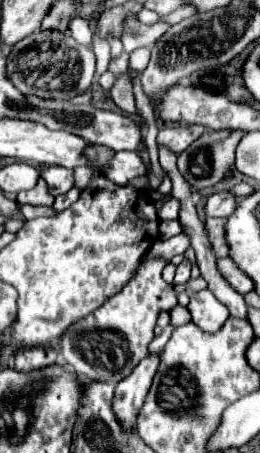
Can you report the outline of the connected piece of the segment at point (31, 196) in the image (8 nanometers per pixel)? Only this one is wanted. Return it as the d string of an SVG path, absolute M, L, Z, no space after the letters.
M40 178L38 180L38 184L32 188L32 190L26 190L26 192L20 192L18 194L18 202L20 204L36 204L36 206L52 206L52 202L54 202L54 196L48 192L48 188L46 188L48 184Z

